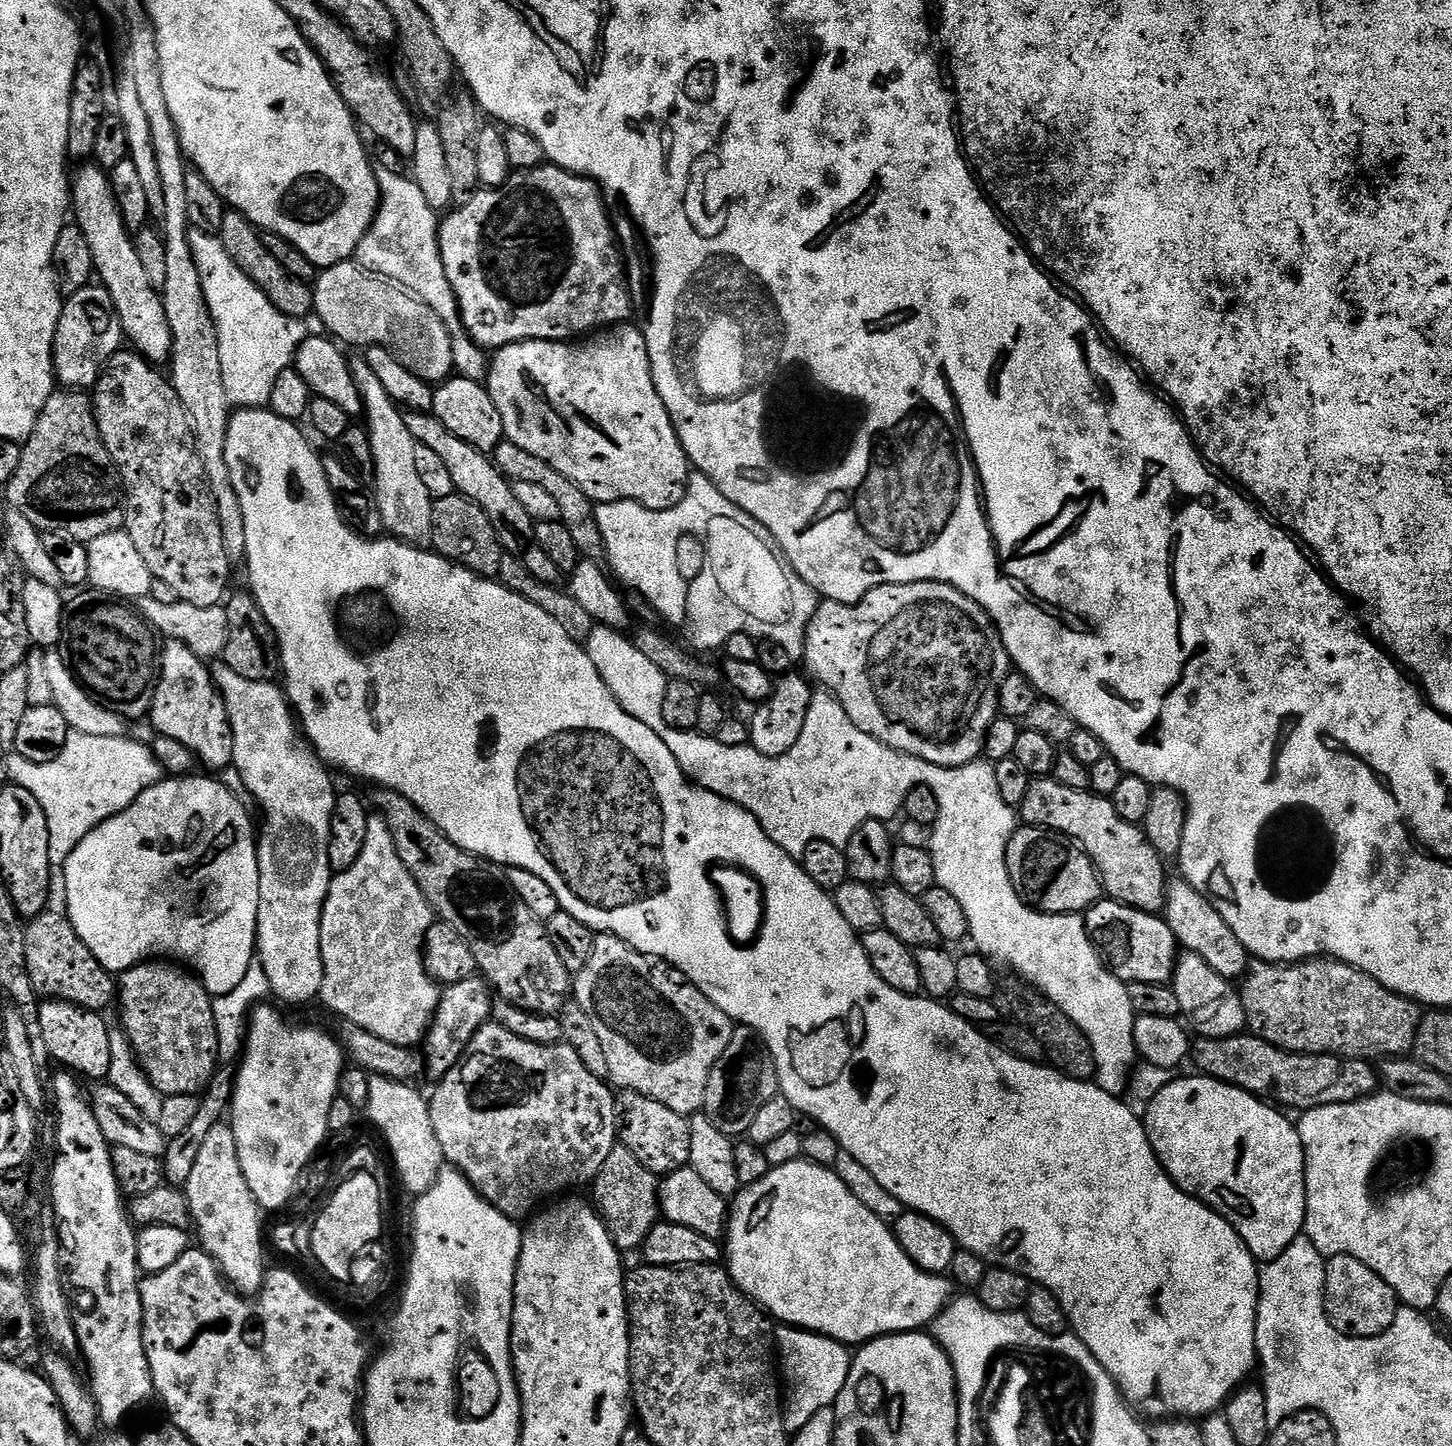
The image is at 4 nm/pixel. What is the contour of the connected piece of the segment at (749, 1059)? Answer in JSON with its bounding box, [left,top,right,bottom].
[702,1027,780,1138]

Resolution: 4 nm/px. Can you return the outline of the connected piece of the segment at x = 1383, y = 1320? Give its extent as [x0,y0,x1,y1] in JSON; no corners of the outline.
[1324,1256,1402,1340]

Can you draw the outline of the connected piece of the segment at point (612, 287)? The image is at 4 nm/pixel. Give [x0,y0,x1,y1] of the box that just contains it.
[440,162,634,350]

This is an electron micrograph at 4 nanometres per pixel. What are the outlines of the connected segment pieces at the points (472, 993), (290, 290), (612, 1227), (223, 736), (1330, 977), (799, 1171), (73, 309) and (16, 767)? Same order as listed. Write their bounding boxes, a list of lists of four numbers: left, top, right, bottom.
[[422,974,493,1082],[218,211,313,318],[590,1146,661,1253],[150,640,234,770],[1238,958,1422,1062],[726,1159,954,1346],[52,286,125,390],[7,731,162,866]]

